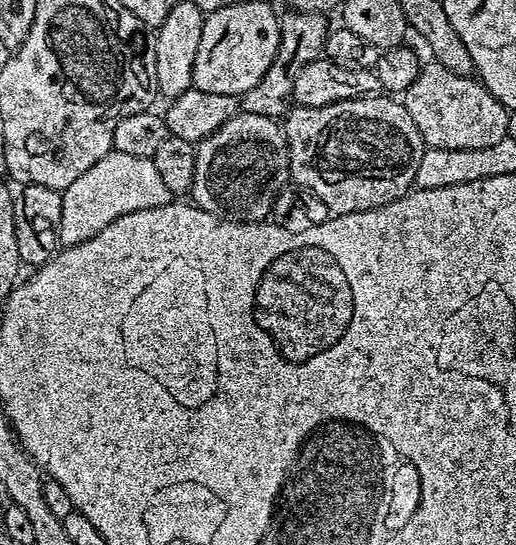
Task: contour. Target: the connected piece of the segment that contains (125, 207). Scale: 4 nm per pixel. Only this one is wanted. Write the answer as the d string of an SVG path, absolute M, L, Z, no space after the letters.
M111 150L88 173L80 173L62 192L58 242L63 248L75 247L100 233L112 221L126 213L162 207L171 202L170 190L164 185L153 159L131 157L129 153Z

